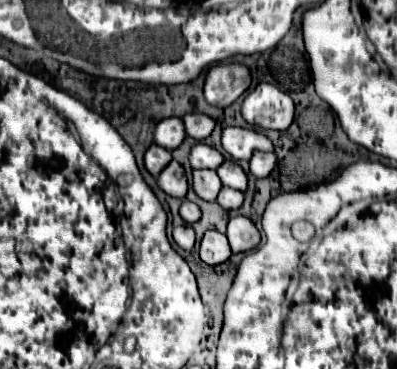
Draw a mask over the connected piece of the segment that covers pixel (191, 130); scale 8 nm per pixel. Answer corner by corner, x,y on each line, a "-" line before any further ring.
188,113
182,117
182,121
186,127
186,135
196,141
206,139
214,129
214,121
202,113

